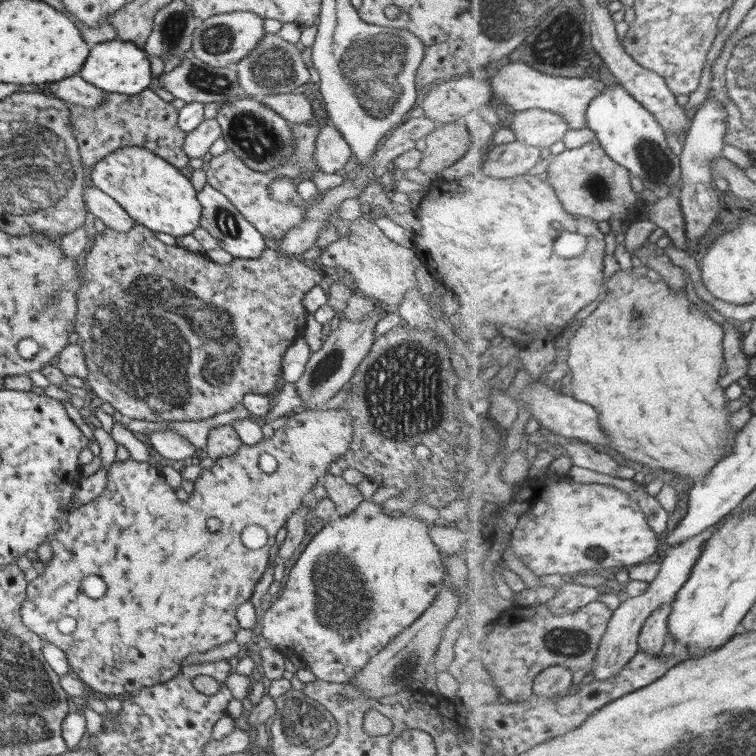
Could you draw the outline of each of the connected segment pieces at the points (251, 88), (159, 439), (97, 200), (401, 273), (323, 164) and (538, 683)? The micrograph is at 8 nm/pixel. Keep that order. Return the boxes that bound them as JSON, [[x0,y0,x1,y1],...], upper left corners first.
[[235,32,309,98],[147,430,195,460],[83,184,135,232],[317,217,419,310],[314,126,353,174],[534,666,575,699]]

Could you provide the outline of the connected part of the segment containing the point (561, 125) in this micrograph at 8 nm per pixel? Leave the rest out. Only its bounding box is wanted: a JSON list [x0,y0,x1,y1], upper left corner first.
[509,108,571,148]

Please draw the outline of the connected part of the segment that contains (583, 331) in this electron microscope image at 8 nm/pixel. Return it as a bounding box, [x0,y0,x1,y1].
[567,269,738,484]

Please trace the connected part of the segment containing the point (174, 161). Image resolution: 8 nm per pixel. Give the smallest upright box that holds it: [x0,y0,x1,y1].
[68,89,189,171]

